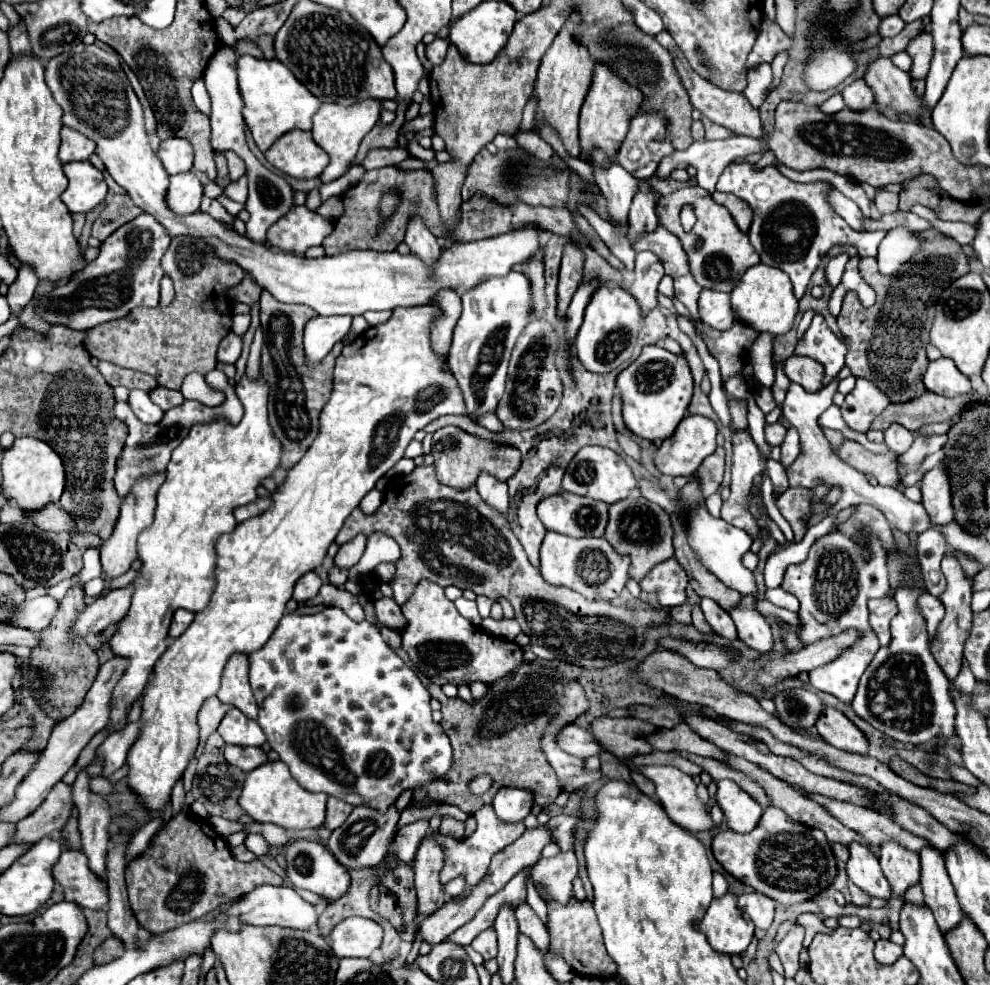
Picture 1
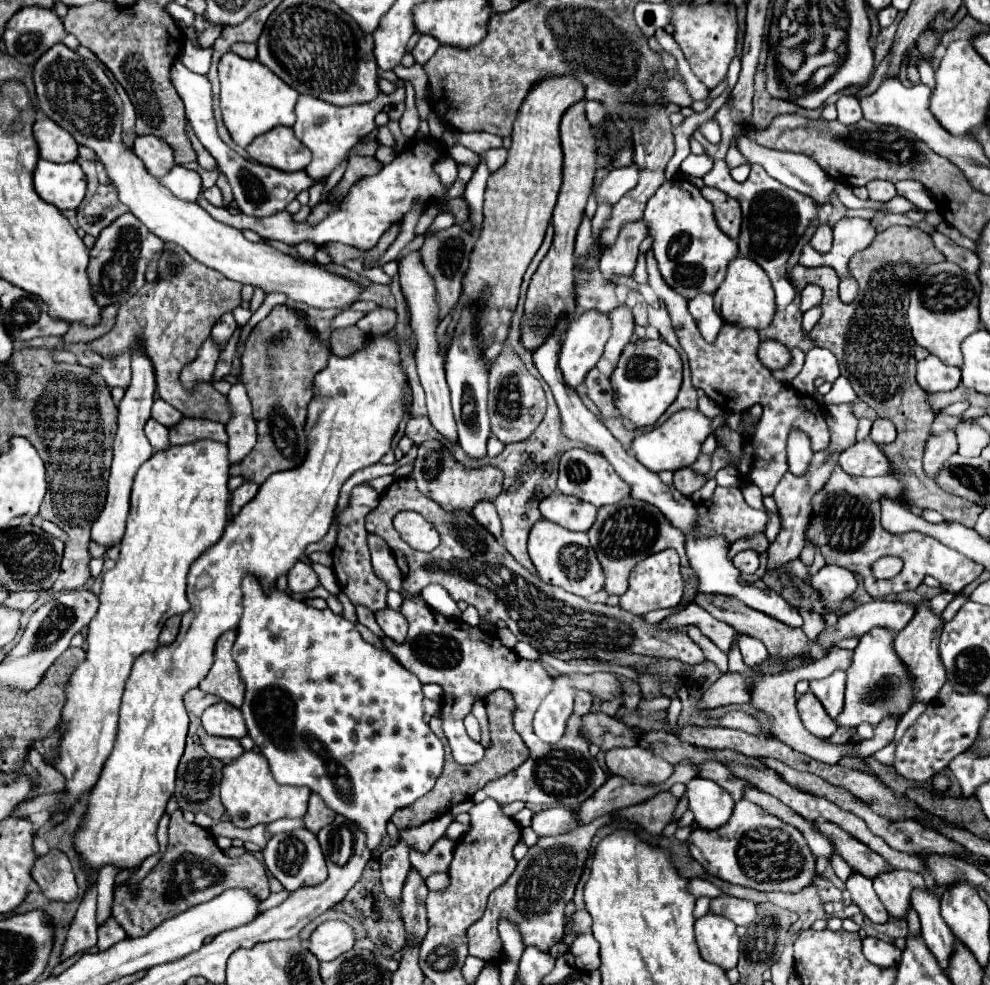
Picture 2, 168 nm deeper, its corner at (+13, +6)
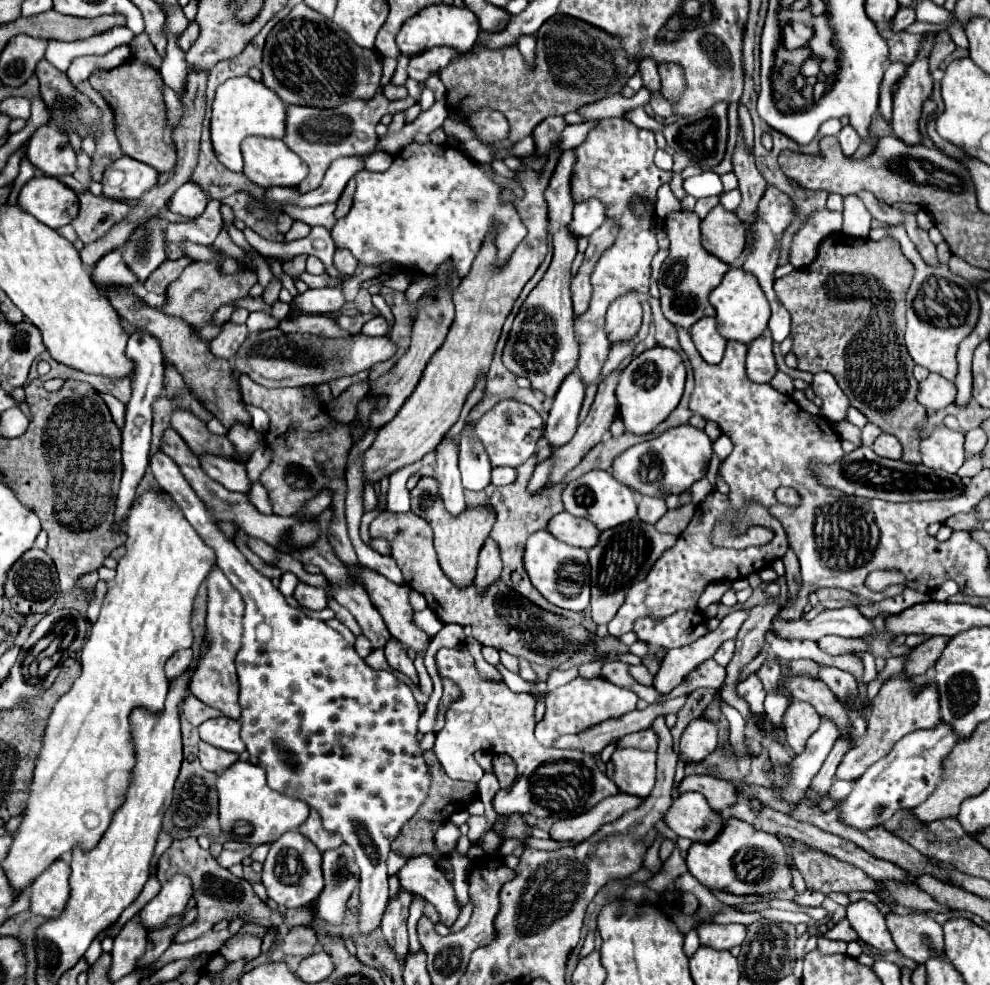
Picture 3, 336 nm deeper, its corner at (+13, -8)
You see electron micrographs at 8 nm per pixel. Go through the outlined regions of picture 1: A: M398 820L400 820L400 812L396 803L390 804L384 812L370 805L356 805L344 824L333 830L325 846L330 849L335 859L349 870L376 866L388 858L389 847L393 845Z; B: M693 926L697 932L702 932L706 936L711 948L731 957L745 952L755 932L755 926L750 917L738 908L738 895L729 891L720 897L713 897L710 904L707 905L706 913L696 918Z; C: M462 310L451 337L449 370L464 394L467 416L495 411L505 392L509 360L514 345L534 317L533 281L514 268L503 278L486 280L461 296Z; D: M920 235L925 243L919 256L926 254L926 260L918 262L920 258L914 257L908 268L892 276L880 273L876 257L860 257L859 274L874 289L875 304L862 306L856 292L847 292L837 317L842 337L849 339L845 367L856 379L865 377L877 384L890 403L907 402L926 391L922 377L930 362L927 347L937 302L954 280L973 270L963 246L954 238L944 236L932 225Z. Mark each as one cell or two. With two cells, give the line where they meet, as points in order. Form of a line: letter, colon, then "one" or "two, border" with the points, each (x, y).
A: one
B: one
C: one
D: one

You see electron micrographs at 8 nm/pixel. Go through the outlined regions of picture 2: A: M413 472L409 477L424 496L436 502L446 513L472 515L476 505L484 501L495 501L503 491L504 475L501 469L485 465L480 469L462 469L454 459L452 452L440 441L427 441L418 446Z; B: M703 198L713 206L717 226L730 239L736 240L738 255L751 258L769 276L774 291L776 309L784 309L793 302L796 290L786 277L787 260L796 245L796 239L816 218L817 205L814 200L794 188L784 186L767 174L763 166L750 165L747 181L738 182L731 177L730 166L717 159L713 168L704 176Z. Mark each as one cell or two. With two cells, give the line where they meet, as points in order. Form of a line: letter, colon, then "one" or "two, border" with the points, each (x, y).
A: one
B: two, border (705, 187), (716, 187), (738, 202), (741, 208), (741, 225), (736, 240)

